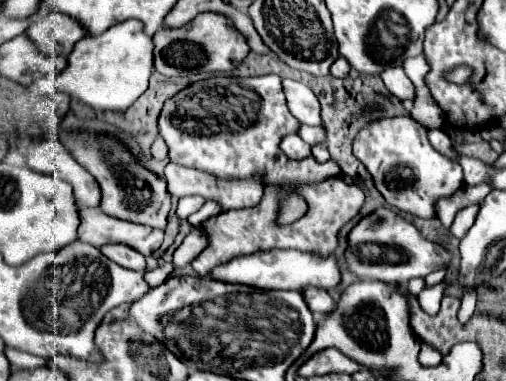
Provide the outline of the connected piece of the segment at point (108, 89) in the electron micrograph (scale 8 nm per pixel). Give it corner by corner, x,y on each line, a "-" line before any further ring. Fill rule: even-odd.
124,20
96,38
82,38
68,54
66,68
56,74
54,88
70,98
98,110
126,110
148,88
152,72
152,38
142,32
140,22

